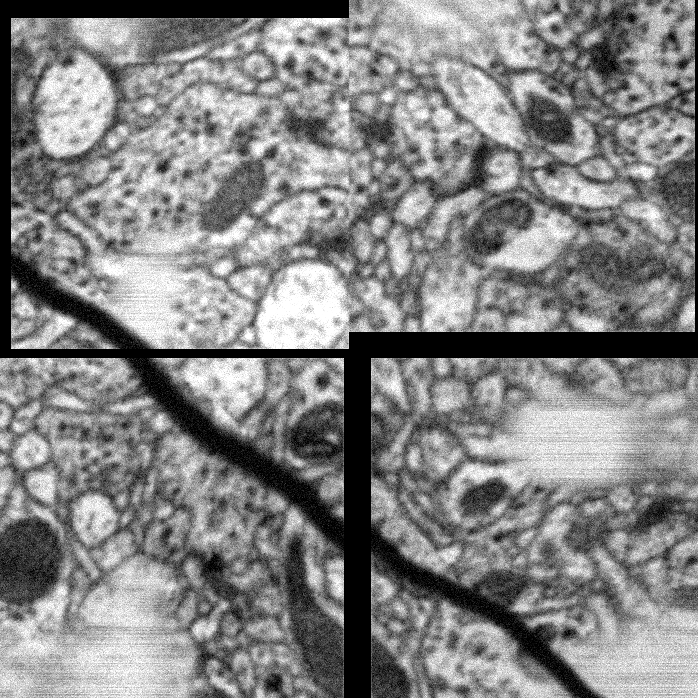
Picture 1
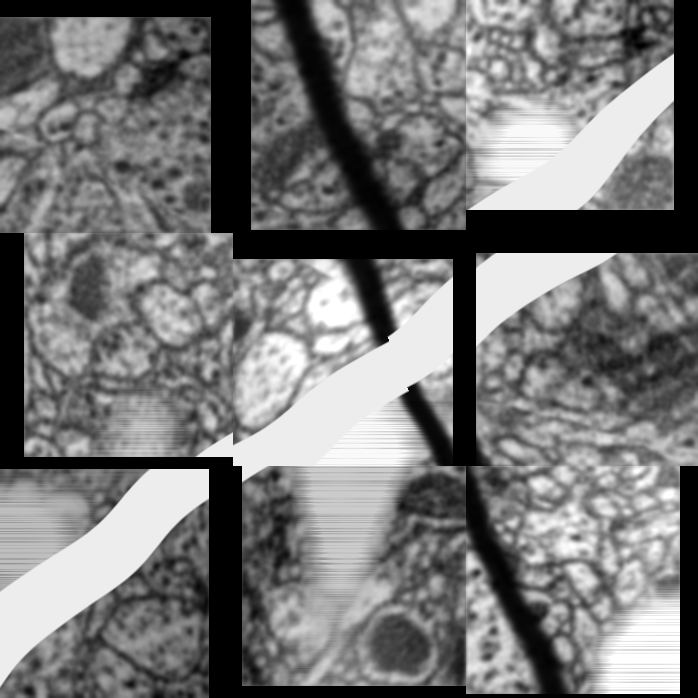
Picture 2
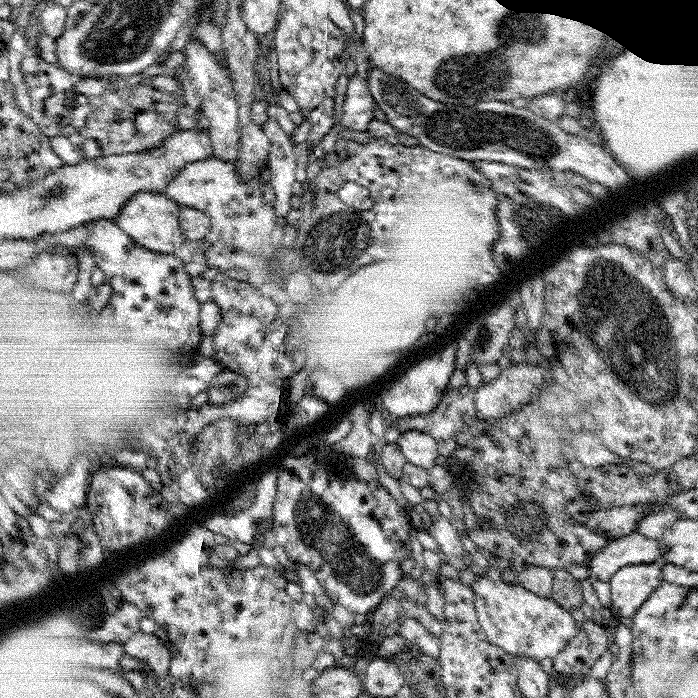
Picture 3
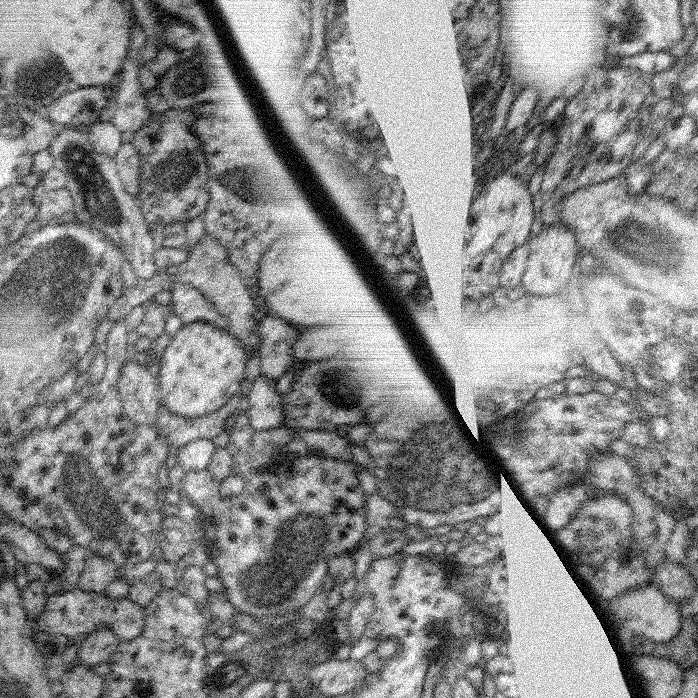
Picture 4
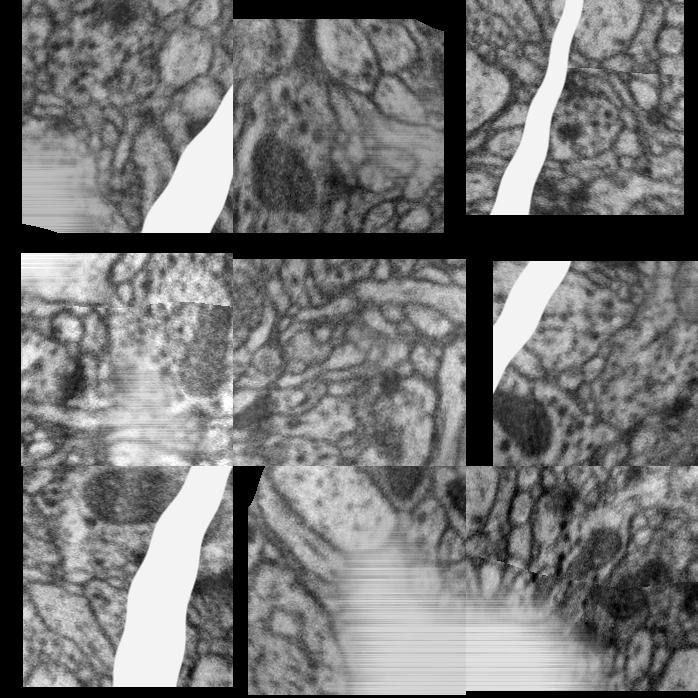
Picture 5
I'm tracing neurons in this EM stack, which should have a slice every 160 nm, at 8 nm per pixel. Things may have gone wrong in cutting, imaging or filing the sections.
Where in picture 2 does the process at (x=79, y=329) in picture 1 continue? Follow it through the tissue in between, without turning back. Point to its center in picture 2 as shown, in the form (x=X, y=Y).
(x=172, y=317)

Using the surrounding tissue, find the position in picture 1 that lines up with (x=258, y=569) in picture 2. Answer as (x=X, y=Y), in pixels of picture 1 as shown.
(x=229, y=532)

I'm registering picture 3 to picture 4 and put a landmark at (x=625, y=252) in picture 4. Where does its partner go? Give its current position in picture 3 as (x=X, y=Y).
(x=57, y=207)

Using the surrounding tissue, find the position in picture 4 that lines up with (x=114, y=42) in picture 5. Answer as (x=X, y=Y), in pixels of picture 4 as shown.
(x=562, y=153)

